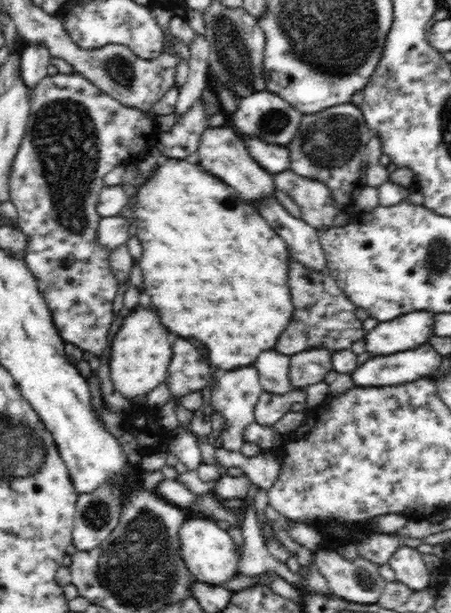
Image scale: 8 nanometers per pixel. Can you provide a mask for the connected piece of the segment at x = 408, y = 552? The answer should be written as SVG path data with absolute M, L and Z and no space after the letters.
M408 545L399 546L388 559L395 572L396 581L407 585L413 592L427 589L431 583L431 571L423 562L423 554Z

